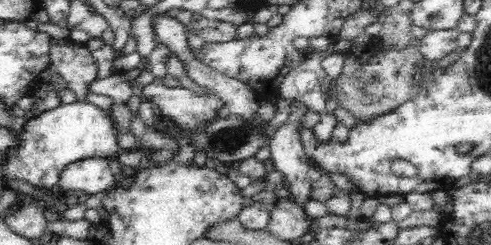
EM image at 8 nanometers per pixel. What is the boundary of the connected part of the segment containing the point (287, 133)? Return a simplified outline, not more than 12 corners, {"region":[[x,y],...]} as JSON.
{"region":[[293,101],[291,117],[271,143],[275,171],[293,203],[313,201],[313,165],[299,135],[309,107]]}

